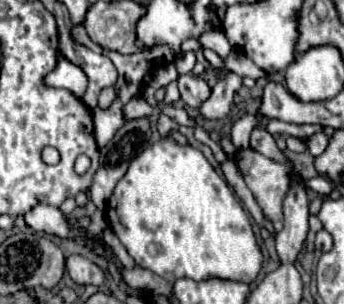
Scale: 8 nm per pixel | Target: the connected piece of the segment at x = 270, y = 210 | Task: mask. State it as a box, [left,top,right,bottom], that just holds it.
[235,149,291,231]

